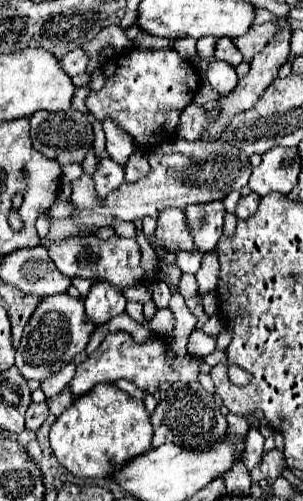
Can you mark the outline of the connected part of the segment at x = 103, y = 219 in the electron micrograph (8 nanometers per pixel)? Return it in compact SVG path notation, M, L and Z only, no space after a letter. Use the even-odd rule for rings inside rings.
M171 138L151 148L149 162L153 170L147 178L135 184L125 182L117 192L113 192L113 196L107 196L105 202L99 202L95 196L93 176L83 174L81 178L71 182L71 202L75 204L77 214L73 218L53 218L47 242L43 244L49 246L51 242L63 240L71 234L87 234L87 230L111 226L113 218L133 222L145 216L155 218L159 216L159 212L171 206L183 210L187 204L223 200L229 194L229 190L241 190L251 176L249 160L241 160L237 154L217 154L215 142L189 142L183 138Z

